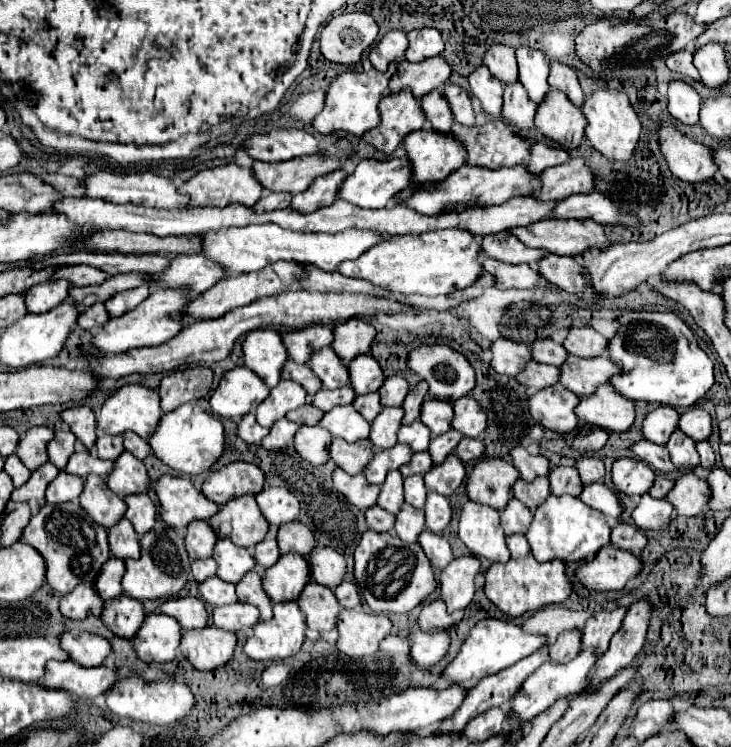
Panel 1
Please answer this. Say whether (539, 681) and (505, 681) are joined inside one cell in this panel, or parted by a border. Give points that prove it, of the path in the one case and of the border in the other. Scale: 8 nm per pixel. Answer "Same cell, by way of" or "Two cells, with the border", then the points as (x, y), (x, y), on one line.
Two cells, with the border (506, 710), (509, 701), (516, 695), (524, 680), (527, 680), (527, 677), (532, 672), (537, 671), (543, 663), (550, 660)

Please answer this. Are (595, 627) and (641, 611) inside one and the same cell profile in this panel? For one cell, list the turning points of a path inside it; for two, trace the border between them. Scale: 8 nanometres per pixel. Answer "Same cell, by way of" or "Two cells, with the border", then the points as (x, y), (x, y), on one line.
Two cells, with the border (599, 656), (607, 651), (611, 639), (622, 627), (623, 619), (628, 611), (627, 607)

